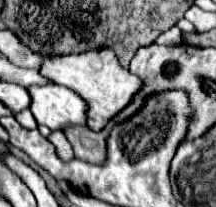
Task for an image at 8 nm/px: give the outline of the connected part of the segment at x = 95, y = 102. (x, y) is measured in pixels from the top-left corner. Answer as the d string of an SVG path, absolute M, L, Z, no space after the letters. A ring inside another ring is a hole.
M111 48L89 50L83 54L69 54L69 56L49 56L41 62L39 72L47 80L77 92L89 104L87 126L91 130L101 130L107 124L107 120L111 120L119 110L123 110L131 102L133 94L141 86L141 80L137 80L135 74L131 74L127 68L121 68Z

